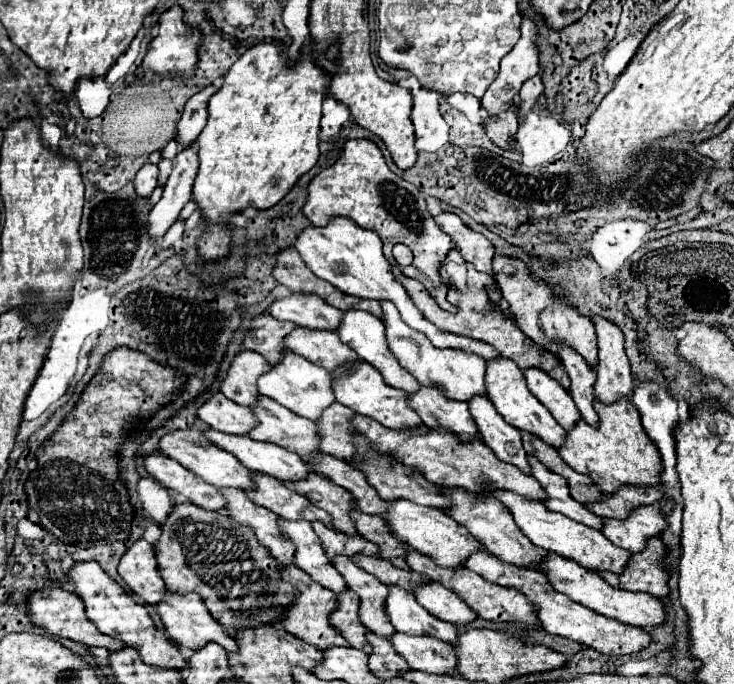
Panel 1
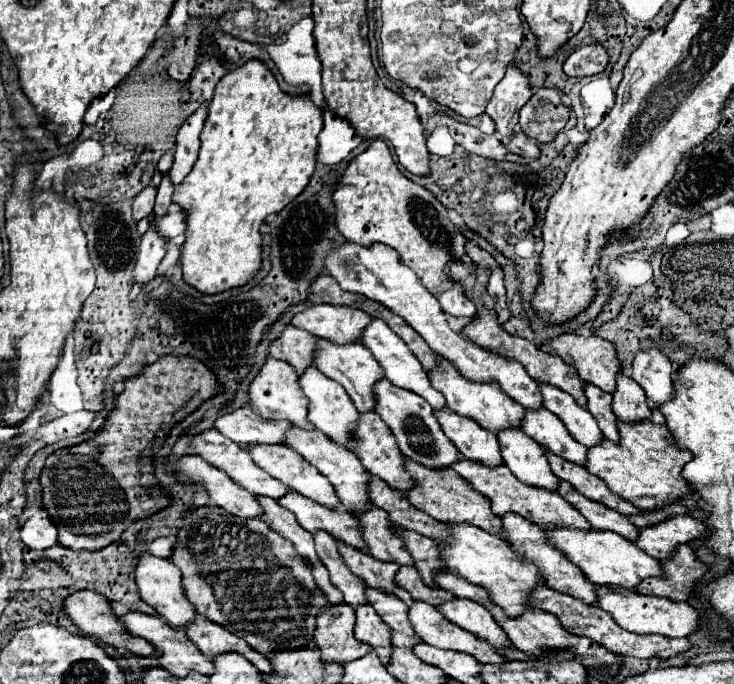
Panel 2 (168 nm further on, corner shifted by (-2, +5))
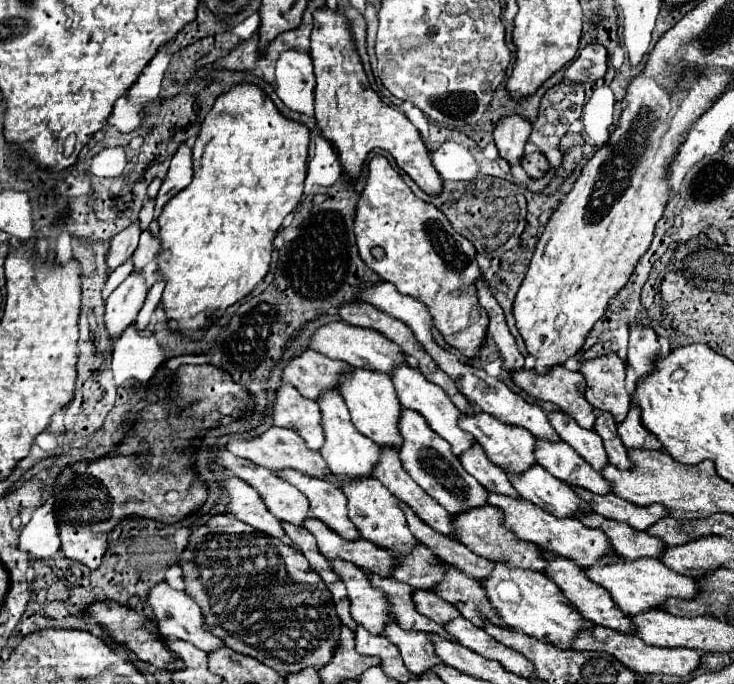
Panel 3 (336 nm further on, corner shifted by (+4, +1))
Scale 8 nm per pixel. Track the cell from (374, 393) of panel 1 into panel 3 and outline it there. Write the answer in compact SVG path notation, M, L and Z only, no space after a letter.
M403 409L399 419L399 431L403 437L401 463L405 471L427 495L431 495L439 505L443 505L443 509L449 515L459 515L469 509L487 505L487 491L483 489L483 485L479 485L479 481L475 481L475 477L471 477L463 469L461 461L451 453L447 441L443 441L443 437L439 437L431 427L427 427L427 423L423 421L423 417L419 417L419 413Z

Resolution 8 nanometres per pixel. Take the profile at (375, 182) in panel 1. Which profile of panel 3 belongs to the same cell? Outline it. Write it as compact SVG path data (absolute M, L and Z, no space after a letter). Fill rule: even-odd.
M381 155L369 163L367 185L357 203L355 237L367 267L383 281L391 281L399 293L421 301L447 345L459 349L469 359L479 355L487 337L489 317L477 301L475 281L483 277L475 259L477 251L471 241L451 227L435 205L421 201ZM377 247L383 249L381 259L373 255Z

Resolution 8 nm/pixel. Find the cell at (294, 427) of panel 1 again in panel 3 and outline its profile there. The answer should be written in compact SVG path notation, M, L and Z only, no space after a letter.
M363 477L363 481L349 481L347 485L339 485L339 487L347 495L349 517L355 523L355 527L359 529L363 539L371 541L373 545L377 545L381 549L389 549L393 553L399 553L399 555L409 555L413 551L413 547L419 541L409 531L407 521L405 521L405 513L401 511L399 501L385 489L383 483L379 483L373 477Z

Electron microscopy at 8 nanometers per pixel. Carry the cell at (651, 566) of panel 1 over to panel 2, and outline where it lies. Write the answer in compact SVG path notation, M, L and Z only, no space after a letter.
M677 545L675 553L669 559L659 561L659 563L661 563L663 573L659 577L641 581L635 587L637 593L659 595L671 601L685 601L695 581L699 581L707 571L707 567L695 559L689 545Z

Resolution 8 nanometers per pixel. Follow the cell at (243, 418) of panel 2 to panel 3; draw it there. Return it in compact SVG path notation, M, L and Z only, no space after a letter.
M273 427L267 433L259 435L259 437L245 437L245 439L233 439L227 449L243 459L249 459L265 469L271 471L281 471L281 469L295 469L301 471L309 477L317 477L317 479L327 479L329 477L329 465L323 461L319 451L311 451L307 449L305 441L291 429L281 429L281 427Z

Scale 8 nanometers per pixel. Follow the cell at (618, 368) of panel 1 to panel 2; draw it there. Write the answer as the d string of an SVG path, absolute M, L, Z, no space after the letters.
M617 371L617 385L613 391L613 413L621 419L621 421L639 421L639 419L649 419L651 417L651 409L645 401L645 393L643 389L631 379L627 377L623 371Z

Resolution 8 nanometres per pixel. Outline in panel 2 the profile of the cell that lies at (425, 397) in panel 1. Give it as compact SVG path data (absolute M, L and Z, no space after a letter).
M435 409L435 419L443 427L445 435L453 441L453 445L469 459L485 461L485 465L499 465L501 453L499 443L493 431L477 425L475 419L461 417L451 409Z

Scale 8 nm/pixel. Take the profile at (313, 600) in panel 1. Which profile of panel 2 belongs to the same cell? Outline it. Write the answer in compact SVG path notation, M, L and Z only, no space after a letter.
M337 603L323 607L315 619L317 619L317 629L311 643L321 649L323 661L345 663L373 651L369 645L353 637L355 611L351 605Z

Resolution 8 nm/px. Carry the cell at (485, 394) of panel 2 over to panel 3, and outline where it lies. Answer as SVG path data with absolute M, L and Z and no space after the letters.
M475 411L475 415L471 415L471 417L461 415L459 425L463 431L469 431L479 441L479 445L483 447L487 457L497 467L501 467L505 473L519 473L521 475L527 469L531 469L533 465L537 465L537 461L535 461L535 437L531 437L531 433L527 433L525 429L511 429L509 425L495 421L495 417L483 413L483 411Z

